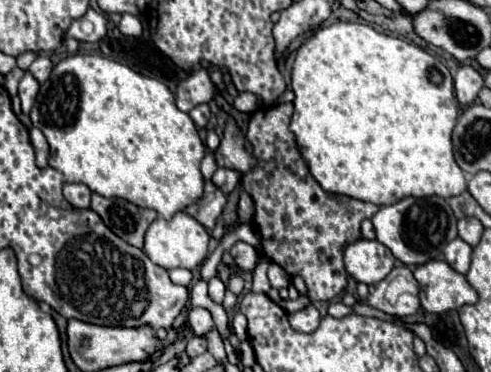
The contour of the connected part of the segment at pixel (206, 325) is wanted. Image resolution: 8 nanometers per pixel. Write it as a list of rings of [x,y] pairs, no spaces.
[[[191,308],[189,310],[189,316],[187,316],[187,322],[191,324],[191,328],[195,330],[197,336],[203,336],[205,332],[209,332],[213,328],[213,318],[209,314],[209,310],[205,308]]]

